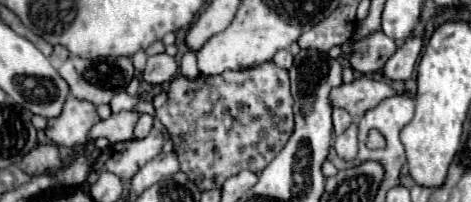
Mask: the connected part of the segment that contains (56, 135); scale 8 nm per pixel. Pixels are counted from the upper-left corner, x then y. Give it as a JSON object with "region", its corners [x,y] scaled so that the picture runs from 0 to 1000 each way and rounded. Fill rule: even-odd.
{"region":[[[153,470],[140,490],[132,569],[102,599],[98,678],[115,718],[136,728],[170,728],[187,708],[187,658],[200,609],[212,599],[212,569],[204,559],[204,530],[195,510],[157,490]]]}

